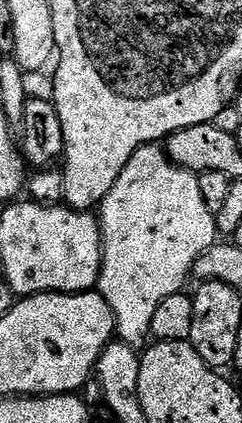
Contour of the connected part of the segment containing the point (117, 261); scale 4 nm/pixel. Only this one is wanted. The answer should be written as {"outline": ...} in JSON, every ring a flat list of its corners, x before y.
{"outline":[[160,146,139,148,130,158,126,170,114,182,114,190,106,194,98,209,100,243,104,249,100,259,100,283,98,291,110,306,116,319,116,336,119,343,130,344,140,350,149,343,152,331,150,322,158,306,170,294,178,294,185,287,184,279,192,276,194,262,206,250,218,243,216,218,198,190,197,173,180,168]]}

